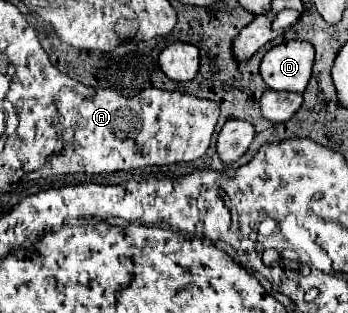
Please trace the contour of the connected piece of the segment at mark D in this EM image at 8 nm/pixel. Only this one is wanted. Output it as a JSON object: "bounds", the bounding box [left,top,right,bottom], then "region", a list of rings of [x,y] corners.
{"bounds":[260,41,314,93],"region":[[[284,41],[262,59],[260,75],[270,89],[302,93],[310,81],[314,47],[308,41]]]}

